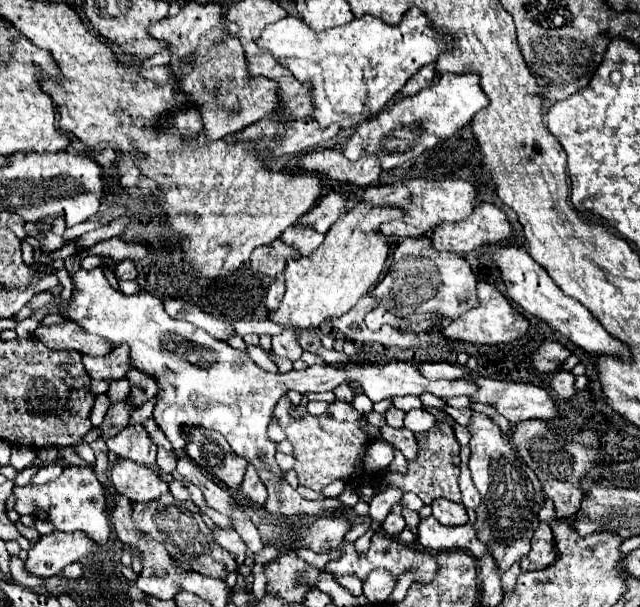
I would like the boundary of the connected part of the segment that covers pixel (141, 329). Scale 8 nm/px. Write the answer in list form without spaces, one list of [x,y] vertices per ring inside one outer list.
[[[103,268],[93,270],[77,270],[71,276],[75,294],[71,298],[61,298],[61,294],[51,292],[37,292],[29,306],[33,312],[39,308],[53,306],[59,316],[65,320],[77,322],[85,332],[99,334],[105,338],[111,346],[129,346],[129,364],[137,368],[139,372],[145,372],[157,380],[157,402],[153,410],[153,418],[157,426],[163,430],[163,434],[173,444],[175,452],[181,452],[187,448],[187,436],[183,434],[183,426],[201,426],[221,432],[233,452],[241,458],[245,458],[249,464],[257,468],[257,474],[261,474],[263,484],[269,492],[265,510],[277,518],[277,520],[289,520],[289,518],[305,518],[305,516],[333,516],[337,510],[343,508],[343,504],[335,498],[331,500],[305,500],[299,496],[299,492],[285,482],[285,472],[277,466],[275,454],[277,444],[269,440],[267,426],[273,418],[273,408],[277,406],[277,400],[285,396],[289,390],[295,390],[300,394],[305,392],[325,392],[333,390],[339,384],[355,382],[361,384],[363,392],[369,396],[371,402],[379,402],[393,396],[419,396],[423,392],[431,392],[439,398],[449,396],[471,396],[477,392],[475,384],[469,384],[465,380],[427,380],[417,372],[415,364],[409,362],[387,362],[383,366],[371,364],[371,362],[359,362],[349,360],[345,366],[309,366],[307,370],[291,370],[287,374],[271,374],[261,370],[251,362],[251,358],[245,352],[239,352],[231,348],[225,342],[219,342],[211,338],[205,330],[185,322],[185,320],[173,320],[165,308],[163,300],[149,294],[139,292],[135,296],[127,296],[121,290],[113,288]]]

